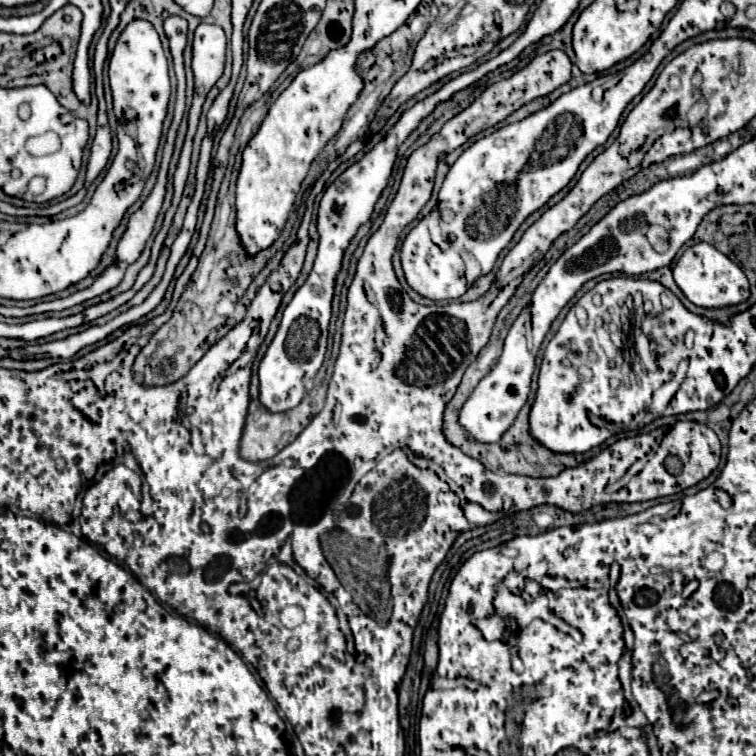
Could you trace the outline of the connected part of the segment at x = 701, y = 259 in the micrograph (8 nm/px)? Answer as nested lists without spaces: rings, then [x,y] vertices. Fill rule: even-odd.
[[[698,242],[690,246],[678,258],[678,262],[674,264],[674,280],[690,302],[704,308],[724,308],[730,304],[740,304],[750,296],[750,284],[744,272],[708,242]]]

